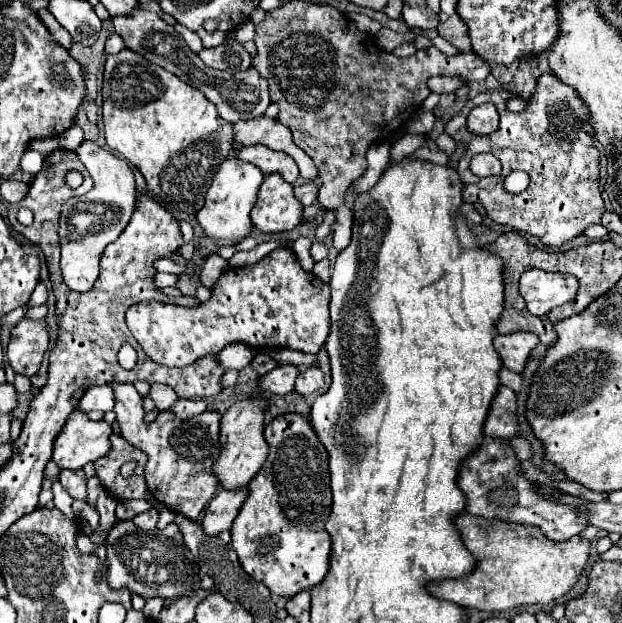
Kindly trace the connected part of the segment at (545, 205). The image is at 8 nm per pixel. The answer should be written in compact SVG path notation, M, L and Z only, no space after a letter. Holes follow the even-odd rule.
M547 72L537 80L535 92L525 100L527 106L523 112L511 112L507 108L507 102L513 96L513 92L503 88L479 92L445 124L445 132L455 142L467 142L467 152L457 166L457 172L465 182L463 200L483 204L493 222L507 224L519 232L541 238L546 246L558 248L577 236L583 236L587 226L601 224L605 212L599 190L599 150L595 146L595 130L589 122L591 116L577 90L561 82L553 72ZM483 102L493 102L501 114L499 130L485 136L473 134L467 128L469 112ZM479 152L491 152L501 160L503 170L499 176L479 178L471 172L469 162ZM511 170L523 170L529 174L529 186L525 192L509 194L503 188L505 174Z

